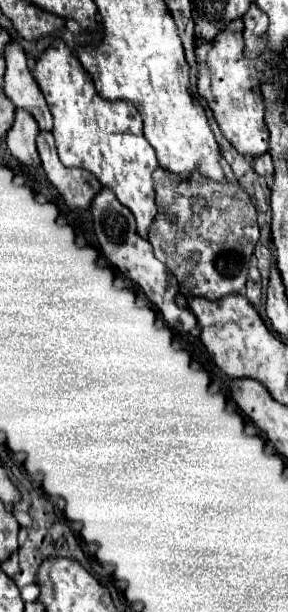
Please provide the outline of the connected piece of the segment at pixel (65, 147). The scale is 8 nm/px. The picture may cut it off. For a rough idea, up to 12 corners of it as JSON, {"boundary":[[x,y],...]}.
{"boundary":[[61,38],[37,58],[59,160],[85,168],[147,238],[157,158]]}

